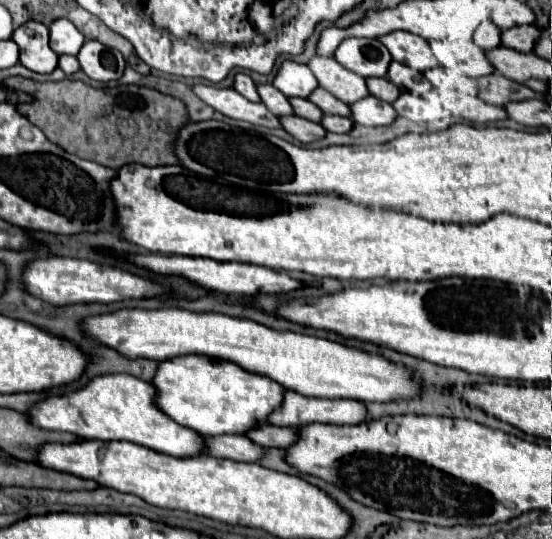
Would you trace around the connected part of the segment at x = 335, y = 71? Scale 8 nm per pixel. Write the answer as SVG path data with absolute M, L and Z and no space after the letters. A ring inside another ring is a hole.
M315 56L309 62L309 68L315 74L315 78L319 80L319 86L325 88L327 92L331 92L335 98L339 98L345 104L353 104L353 102L369 96L365 78L343 68L335 58Z

